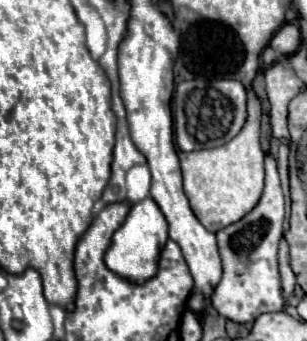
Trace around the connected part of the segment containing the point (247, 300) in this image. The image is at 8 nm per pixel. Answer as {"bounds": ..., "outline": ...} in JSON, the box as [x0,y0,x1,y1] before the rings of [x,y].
{"bounds":[211,154,285,324],"outline":[[[271,154],[265,156],[265,190],[259,204],[239,222],[225,226],[217,232],[219,254],[223,262],[223,278],[211,294],[211,306],[225,318],[245,324],[253,322],[265,312],[285,310],[285,298],[279,280],[277,246],[283,236],[285,200],[279,184],[277,162]]]}

